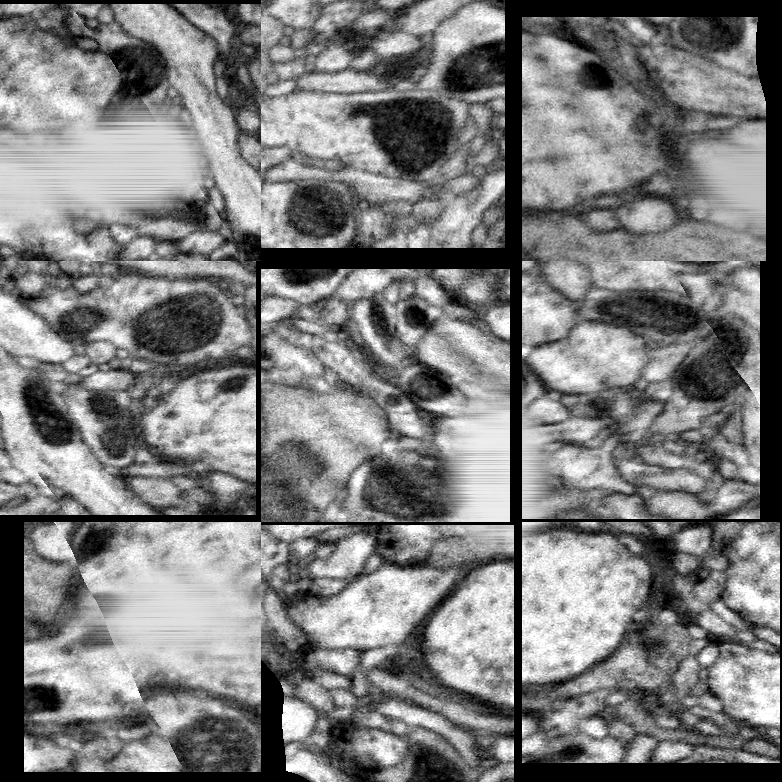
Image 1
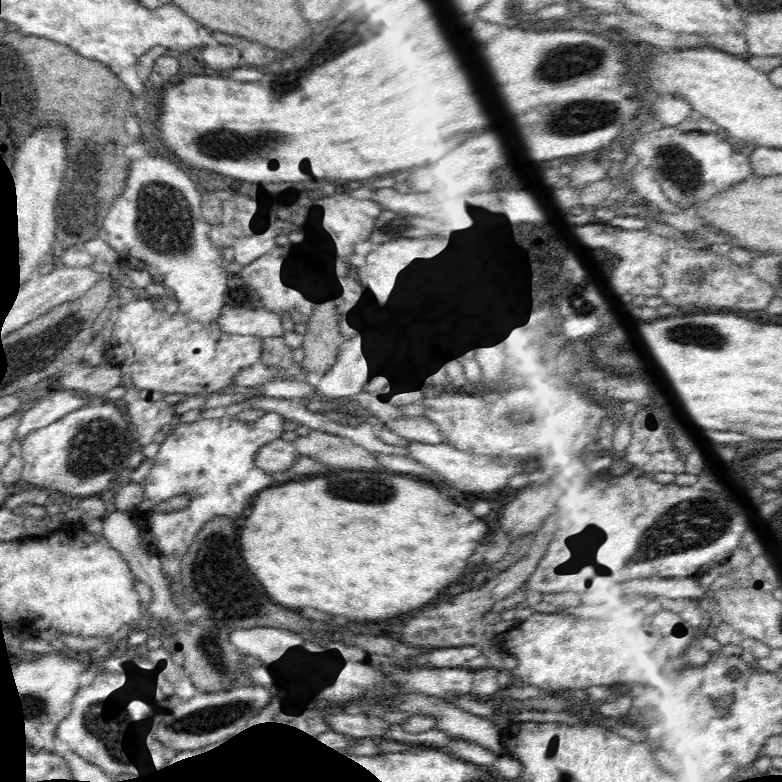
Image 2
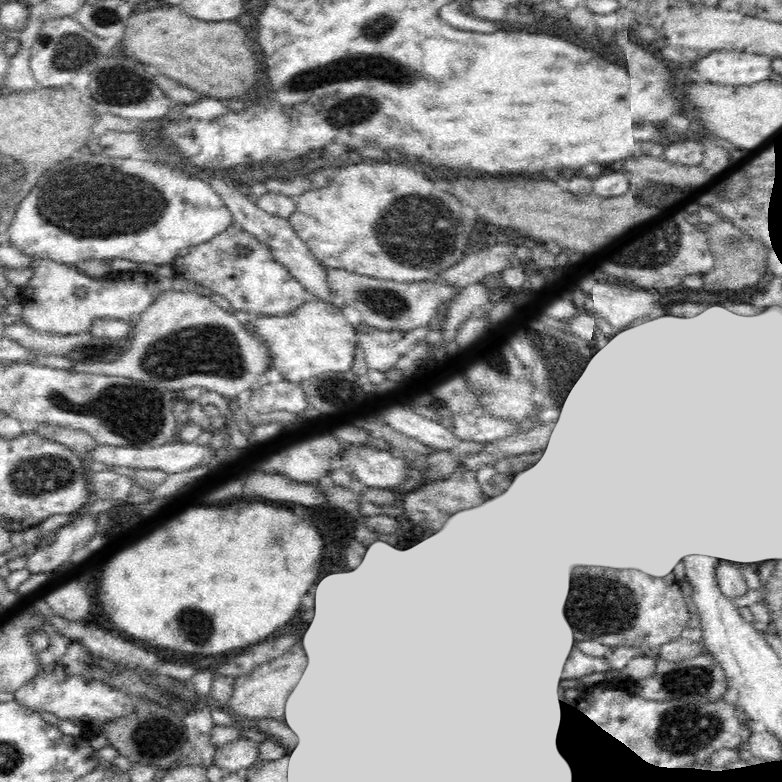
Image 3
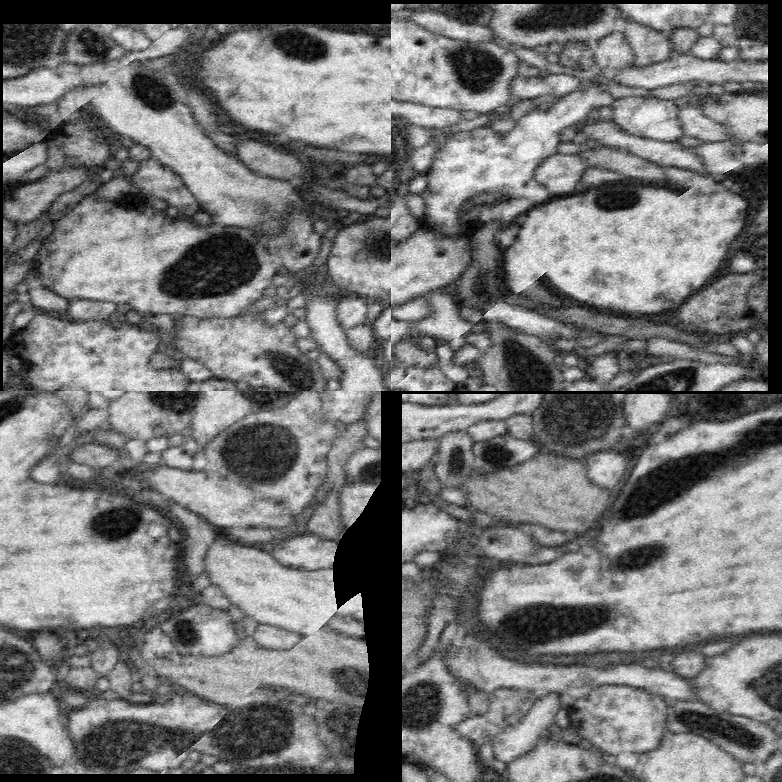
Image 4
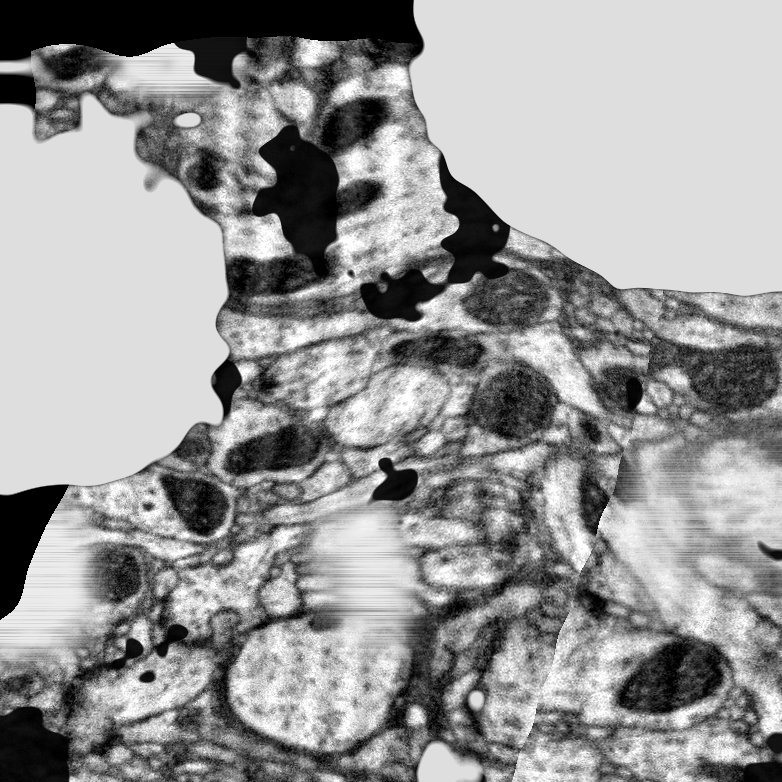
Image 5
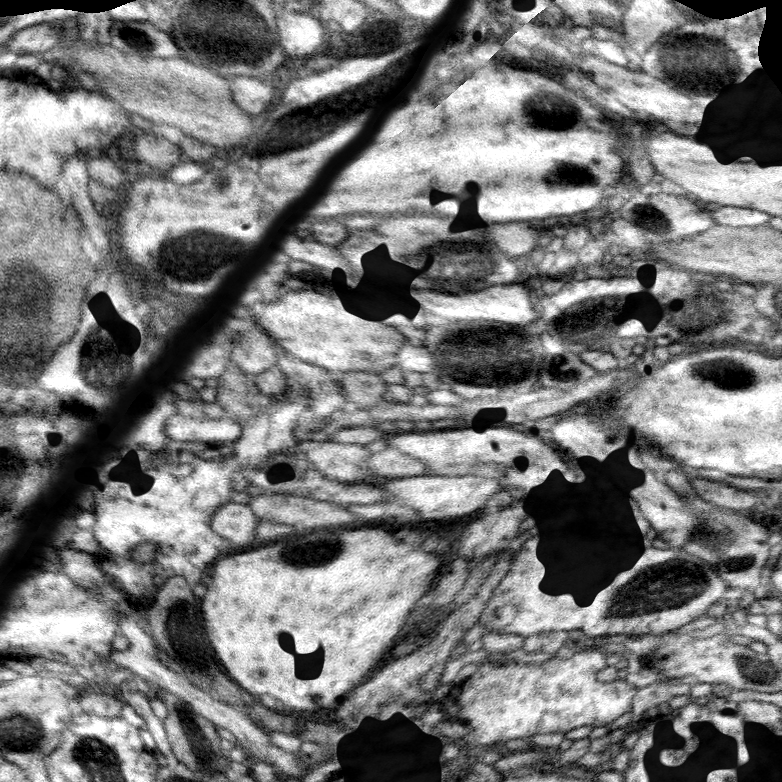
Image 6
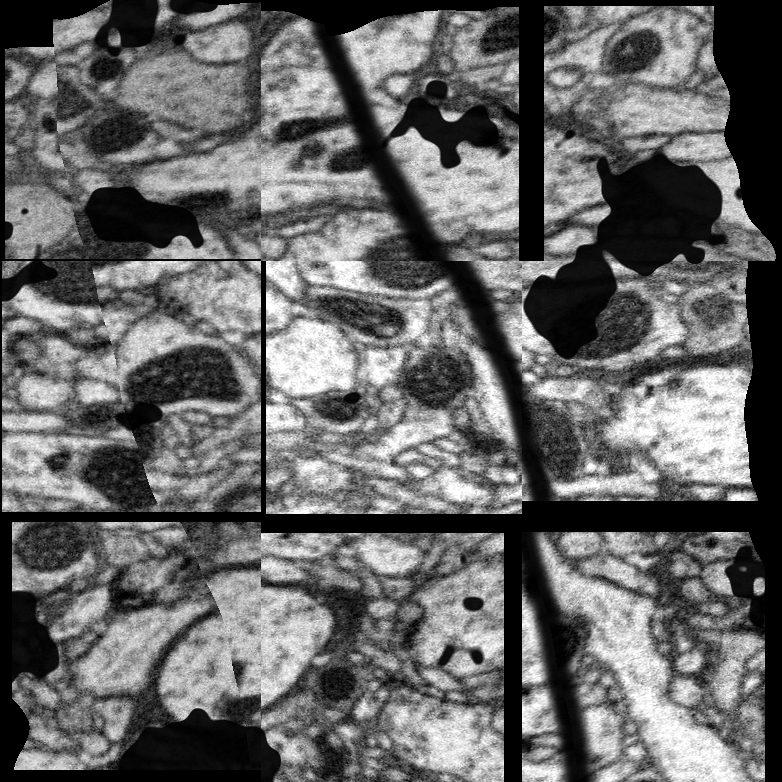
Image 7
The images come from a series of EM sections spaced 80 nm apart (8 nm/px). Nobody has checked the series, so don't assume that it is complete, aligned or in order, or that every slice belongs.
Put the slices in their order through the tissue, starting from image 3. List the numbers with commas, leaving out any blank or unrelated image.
3, 7, 1, 5, 4, 6, 2

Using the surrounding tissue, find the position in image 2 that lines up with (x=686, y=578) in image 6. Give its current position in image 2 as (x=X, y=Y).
(x=712, y=513)

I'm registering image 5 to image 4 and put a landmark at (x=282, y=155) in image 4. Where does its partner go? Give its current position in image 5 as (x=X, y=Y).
(x=742, y=568)

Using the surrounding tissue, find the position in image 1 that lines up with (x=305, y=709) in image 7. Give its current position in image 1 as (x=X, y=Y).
(x=623, y=674)

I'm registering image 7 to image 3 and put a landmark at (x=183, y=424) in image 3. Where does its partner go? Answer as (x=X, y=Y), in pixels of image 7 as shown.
(x=175, y=446)

